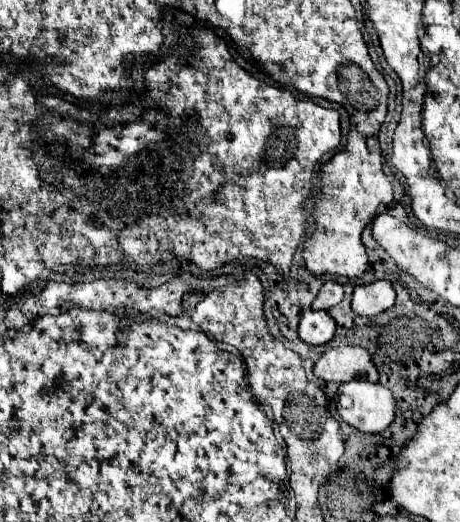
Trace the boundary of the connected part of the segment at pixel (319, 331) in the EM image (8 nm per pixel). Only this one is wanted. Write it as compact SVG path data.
M309 310L301 316L299 336L311 346L327 344L335 334L335 320L325 310Z

